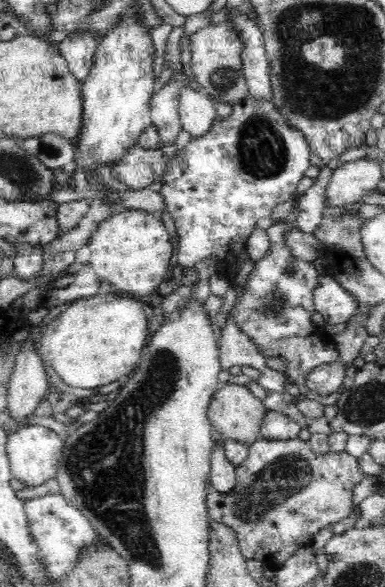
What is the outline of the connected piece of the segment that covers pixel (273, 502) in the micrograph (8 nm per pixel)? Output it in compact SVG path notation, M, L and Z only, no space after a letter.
M259 439L248 446L247 457L236 467L236 484L229 493L221 493L207 479L207 511L212 519L227 524L236 531L236 538L245 560L263 562L264 566L278 567L291 558L297 549L310 547L313 535L333 523L339 523L352 512L353 487L365 477L359 461L347 452L315 453L311 444L295 439Z

